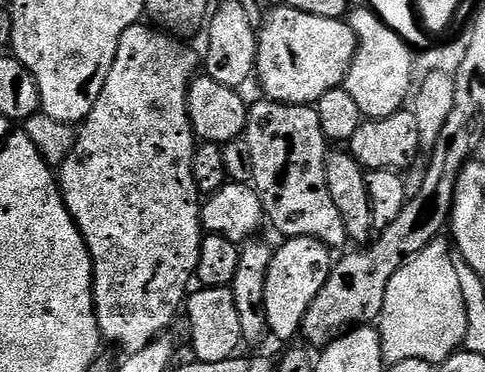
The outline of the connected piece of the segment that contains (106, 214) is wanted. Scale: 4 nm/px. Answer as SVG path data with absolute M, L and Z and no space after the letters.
M144 22L130 26L118 42L118 54L114 54L114 66L110 66L110 74L106 74L106 82L102 86L102 94L98 94L98 102L94 102L94 110L90 110L90 114L79 125L76 145L66 158L66 162L58 168L60 197L64 199L66 210L74 218L92 259L92 304L96 308L100 335L107 343L109 340L110 343L125 348L123 351L128 354L142 350L157 336L168 330L167 327L175 318L176 311L179 308L181 311L189 295L188 283L190 285L193 283L198 266L198 250L202 239L200 223L202 197L194 186L192 177L192 159L198 141L188 117L188 87L191 86L198 72L198 52L188 44L191 43L168 35L165 31Z

